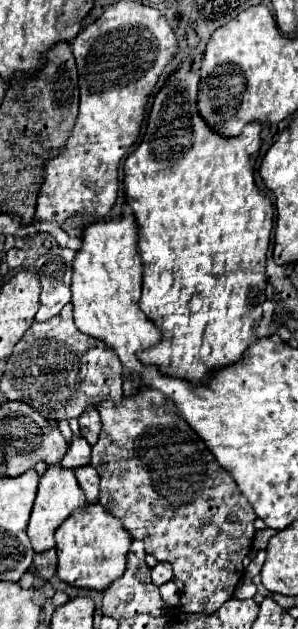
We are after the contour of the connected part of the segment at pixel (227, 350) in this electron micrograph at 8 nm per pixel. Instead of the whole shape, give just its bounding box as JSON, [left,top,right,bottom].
[124,58,274,382]

